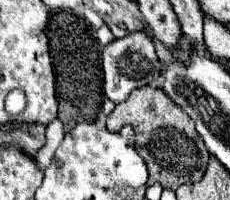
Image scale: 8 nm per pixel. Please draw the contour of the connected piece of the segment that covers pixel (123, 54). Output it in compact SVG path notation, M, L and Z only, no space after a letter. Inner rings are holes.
M134 31L128 37L122 39L114 39L110 45L106 45L101 53L102 71L104 77L103 92L112 103L120 103L124 101L130 91L134 91L136 87L144 87L148 85L148 77L156 79L160 75L160 67L162 63L156 57L154 45L150 41L150 37L146 37L142 31Z

